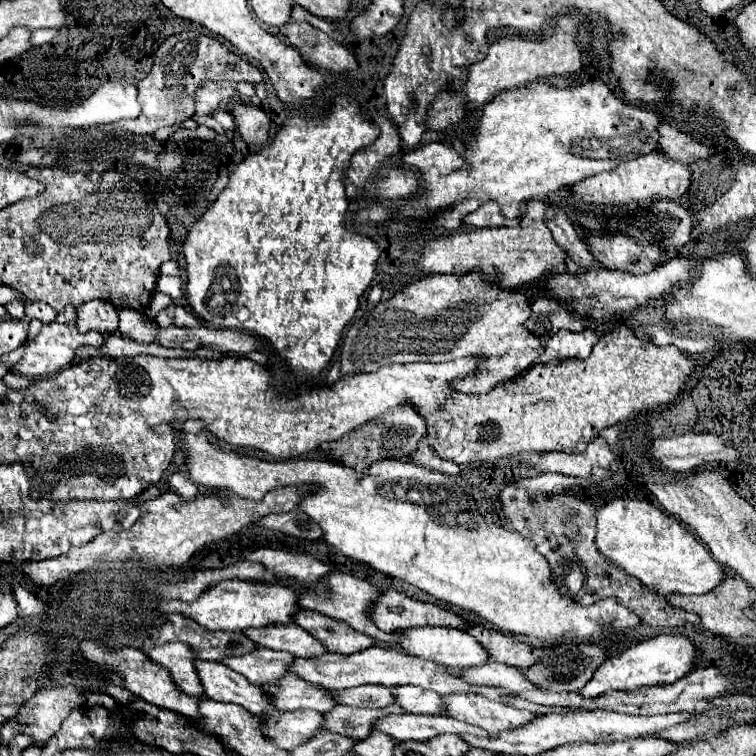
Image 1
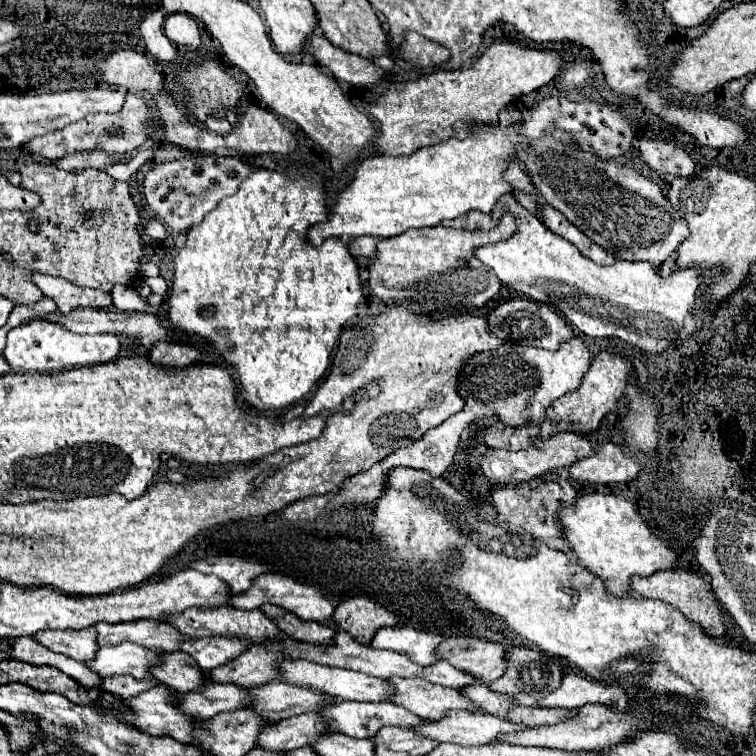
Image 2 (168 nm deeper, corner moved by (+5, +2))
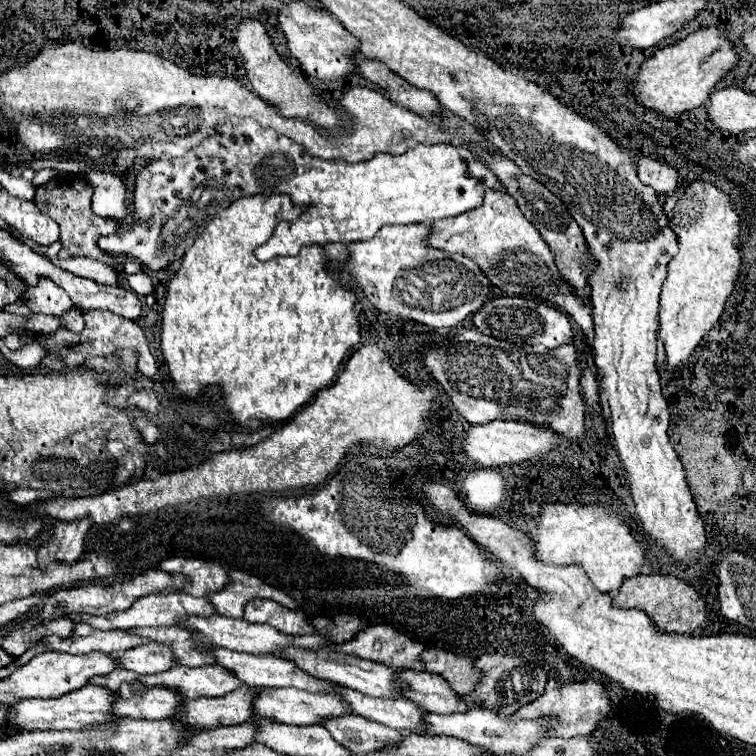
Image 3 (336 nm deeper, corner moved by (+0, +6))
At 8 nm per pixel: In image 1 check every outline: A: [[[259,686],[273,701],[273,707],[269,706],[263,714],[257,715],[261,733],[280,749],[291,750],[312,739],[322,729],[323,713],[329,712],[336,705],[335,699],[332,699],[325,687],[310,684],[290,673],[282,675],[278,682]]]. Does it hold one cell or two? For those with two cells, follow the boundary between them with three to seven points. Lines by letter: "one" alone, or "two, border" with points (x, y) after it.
A: two, border (273, 707), (281, 710), (307, 707), (317, 710), (322, 714)

